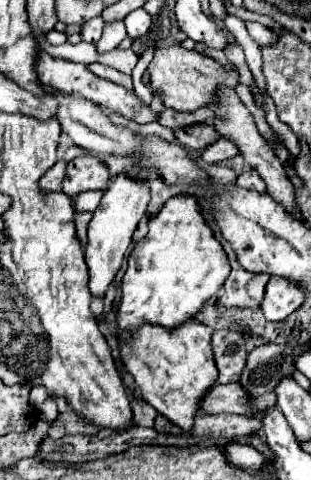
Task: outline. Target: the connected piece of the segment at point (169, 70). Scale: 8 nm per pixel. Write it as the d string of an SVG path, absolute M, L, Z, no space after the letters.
M162 46L154 50L154 58L148 64L148 88L158 94L162 104L174 110L190 112L204 104L210 104L218 86L234 88L238 72L226 72L216 60L198 54L196 50L184 50L180 46Z

